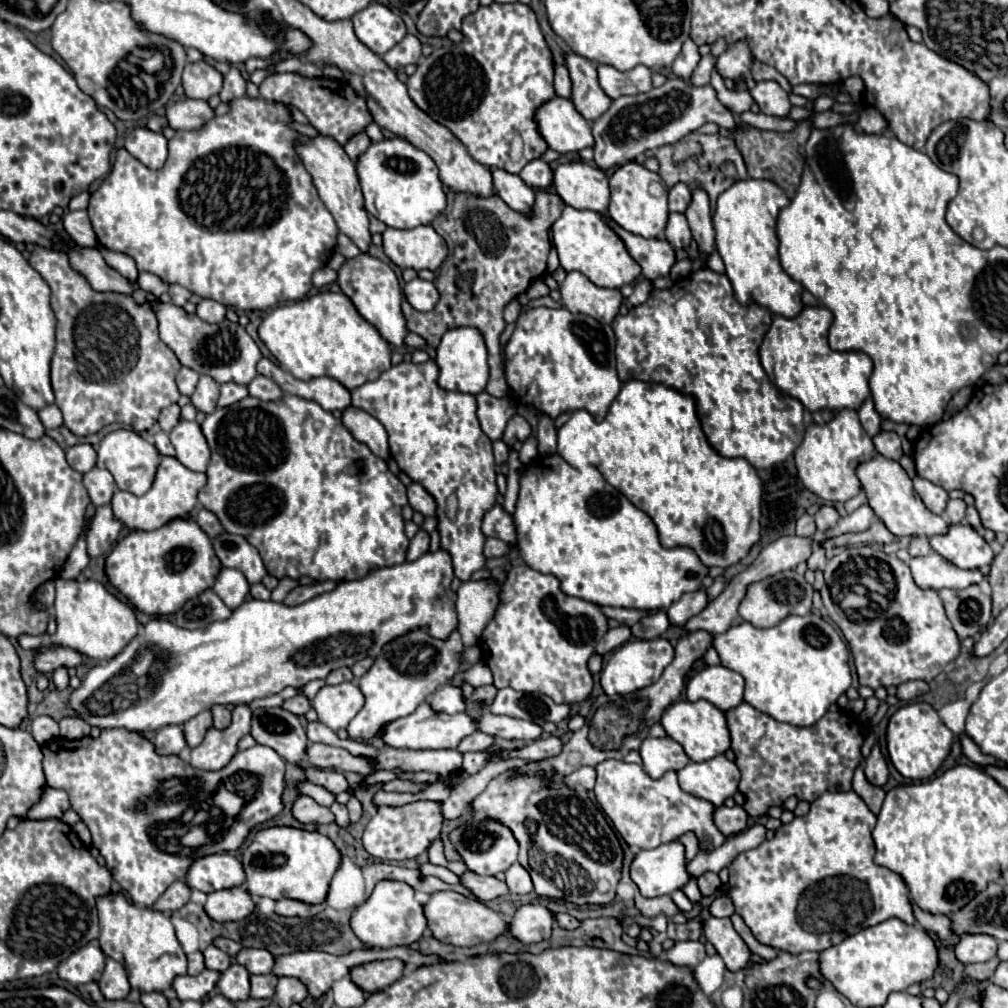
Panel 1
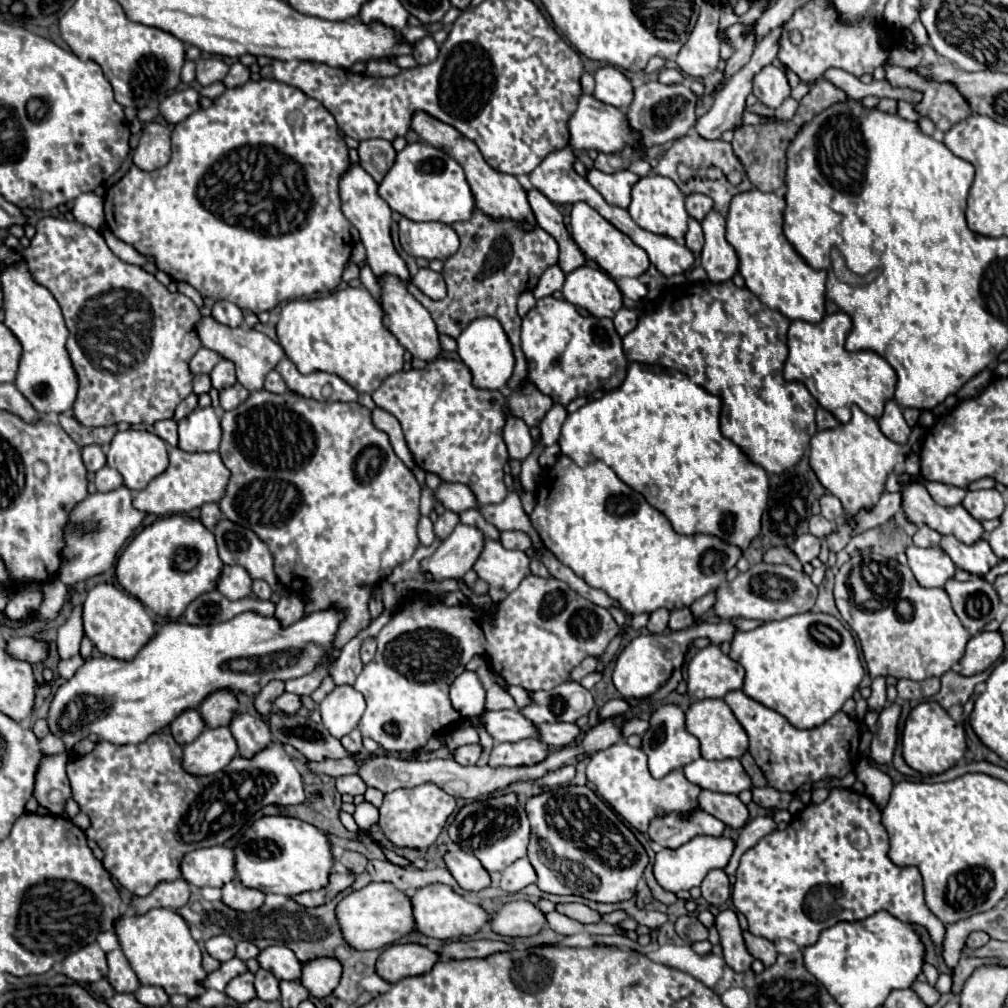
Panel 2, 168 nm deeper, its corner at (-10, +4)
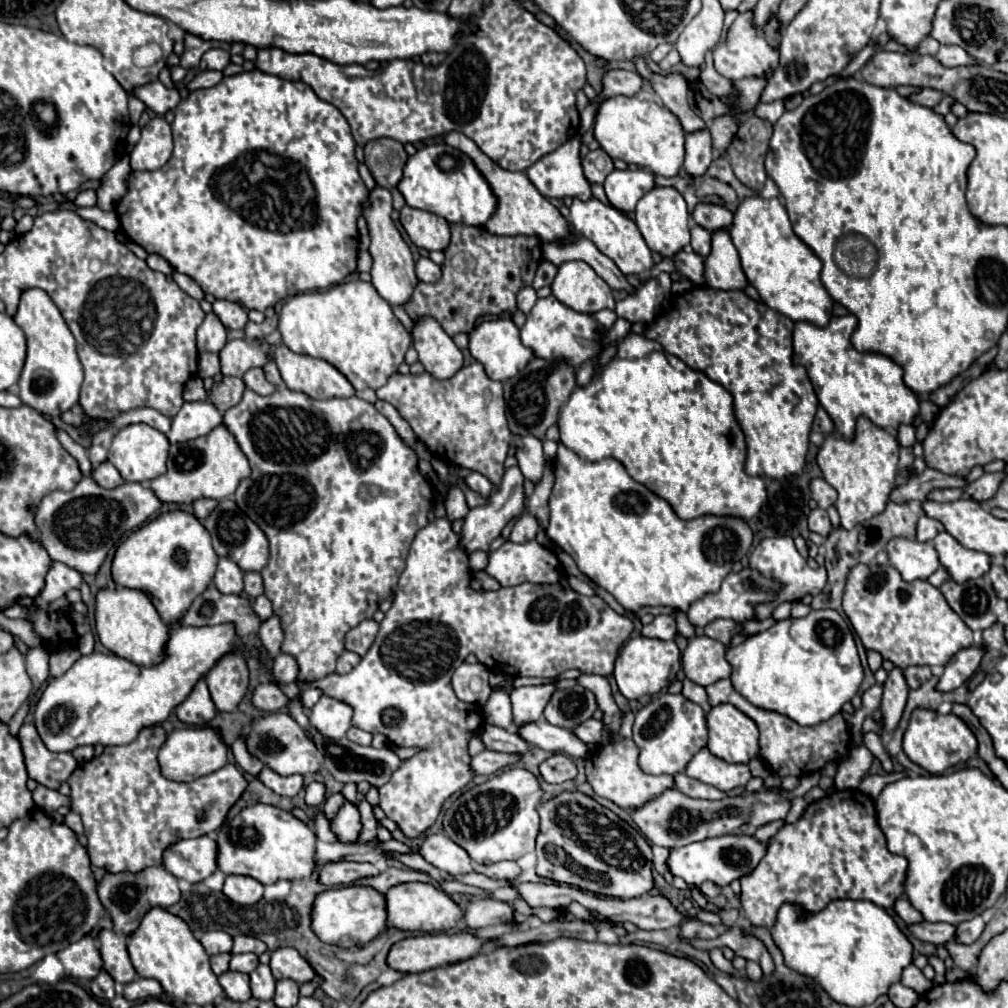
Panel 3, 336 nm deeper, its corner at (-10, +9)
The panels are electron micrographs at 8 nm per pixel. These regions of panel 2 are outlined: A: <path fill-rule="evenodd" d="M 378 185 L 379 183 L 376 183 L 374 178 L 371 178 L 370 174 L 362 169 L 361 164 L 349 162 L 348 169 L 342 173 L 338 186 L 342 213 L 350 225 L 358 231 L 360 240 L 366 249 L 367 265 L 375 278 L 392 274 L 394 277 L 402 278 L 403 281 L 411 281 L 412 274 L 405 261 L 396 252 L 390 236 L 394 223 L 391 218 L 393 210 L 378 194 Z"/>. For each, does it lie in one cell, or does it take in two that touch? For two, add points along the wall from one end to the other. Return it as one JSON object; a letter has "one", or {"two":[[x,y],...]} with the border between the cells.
{"A":"one"}

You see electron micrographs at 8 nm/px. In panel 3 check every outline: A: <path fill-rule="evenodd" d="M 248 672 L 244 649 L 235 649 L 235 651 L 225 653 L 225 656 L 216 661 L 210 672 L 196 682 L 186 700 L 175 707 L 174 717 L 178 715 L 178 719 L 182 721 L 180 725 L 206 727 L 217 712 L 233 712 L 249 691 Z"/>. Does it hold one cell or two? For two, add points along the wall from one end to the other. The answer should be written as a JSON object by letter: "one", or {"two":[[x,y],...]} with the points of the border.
{"A":{"two":[[205,676],[207,689],[217,711]]}}

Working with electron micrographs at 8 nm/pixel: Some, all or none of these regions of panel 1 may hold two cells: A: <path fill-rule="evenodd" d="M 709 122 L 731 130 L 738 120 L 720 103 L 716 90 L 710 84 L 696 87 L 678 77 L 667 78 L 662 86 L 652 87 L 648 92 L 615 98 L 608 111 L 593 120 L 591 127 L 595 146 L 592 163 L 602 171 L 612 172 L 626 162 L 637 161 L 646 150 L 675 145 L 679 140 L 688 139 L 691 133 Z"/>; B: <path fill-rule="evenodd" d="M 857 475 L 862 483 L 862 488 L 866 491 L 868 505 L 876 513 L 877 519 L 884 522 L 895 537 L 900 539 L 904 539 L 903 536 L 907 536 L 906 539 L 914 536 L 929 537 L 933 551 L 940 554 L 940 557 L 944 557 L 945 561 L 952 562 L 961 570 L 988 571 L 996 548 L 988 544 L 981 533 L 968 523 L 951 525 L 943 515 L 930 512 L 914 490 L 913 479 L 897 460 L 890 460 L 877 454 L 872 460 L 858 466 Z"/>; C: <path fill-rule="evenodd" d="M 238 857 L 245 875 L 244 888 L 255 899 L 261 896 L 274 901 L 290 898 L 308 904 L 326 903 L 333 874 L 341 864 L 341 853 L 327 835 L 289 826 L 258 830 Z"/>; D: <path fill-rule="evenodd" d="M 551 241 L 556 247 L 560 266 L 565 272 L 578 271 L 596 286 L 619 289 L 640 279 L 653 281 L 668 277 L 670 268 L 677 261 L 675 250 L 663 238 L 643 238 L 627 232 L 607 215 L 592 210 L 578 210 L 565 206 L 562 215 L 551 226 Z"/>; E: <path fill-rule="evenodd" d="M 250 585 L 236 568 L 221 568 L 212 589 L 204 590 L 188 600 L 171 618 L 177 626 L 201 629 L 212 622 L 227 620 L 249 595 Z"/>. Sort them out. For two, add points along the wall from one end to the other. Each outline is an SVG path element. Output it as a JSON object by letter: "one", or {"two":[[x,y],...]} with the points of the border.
{"A":"one","B":{"two":[[950,524],[946,533],[929,537]]},"C":"one","D":{"two":[[601,215],[601,219],[620,238],[627,253],[640,266],[642,277]]},"E":{"two":[[210,589],[221,600],[232,610]]}}

